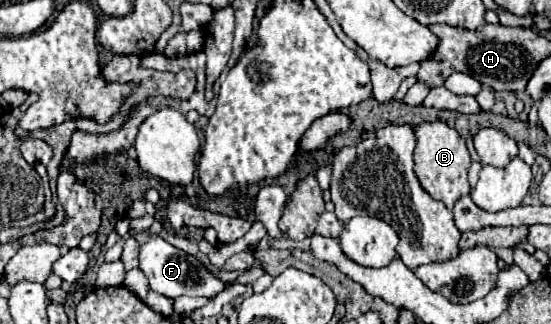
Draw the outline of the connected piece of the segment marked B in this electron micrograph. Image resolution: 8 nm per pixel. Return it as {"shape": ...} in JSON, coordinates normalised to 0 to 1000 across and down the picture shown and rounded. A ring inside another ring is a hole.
{"shape":[[[770,377],[755,389],[755,426],[759,451],[751,469],[751,531],[762,549],[766,580],[791,617],[806,623],[817,648],[824,642],[824,623],[853,593],[853,568],[846,556],[849,519],[853,519],[853,475],[846,457],[842,426],[813,395],[806,377]]]}

